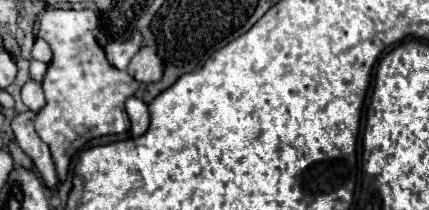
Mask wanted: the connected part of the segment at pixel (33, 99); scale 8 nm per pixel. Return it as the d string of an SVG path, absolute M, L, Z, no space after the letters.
M30 79L24 86L22 86L22 102L32 110L32 112L40 112L40 108L44 108L46 104L46 96L42 90L40 82Z

